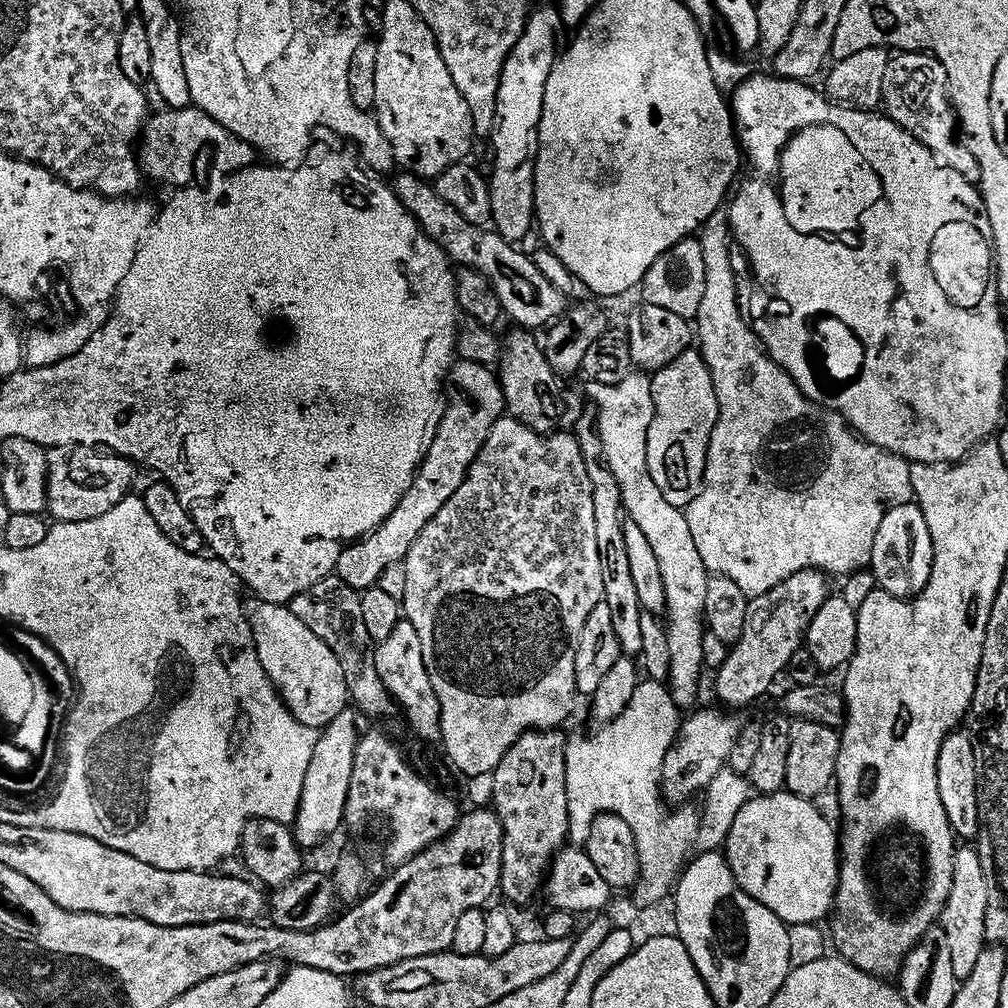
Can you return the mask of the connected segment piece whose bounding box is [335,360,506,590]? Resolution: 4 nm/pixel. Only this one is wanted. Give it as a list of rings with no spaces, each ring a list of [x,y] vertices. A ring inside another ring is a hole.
[[[460,360],[453,363],[450,380],[451,383],[460,384],[464,400],[456,400],[453,404],[451,401],[445,407],[434,446],[430,446],[430,454],[426,454],[410,490],[406,490],[390,518],[386,518],[386,522],[382,522],[367,538],[349,543],[341,551],[335,575],[346,582],[346,586],[357,590],[375,588],[379,585],[382,574],[390,570],[390,566],[403,564],[418,534],[422,534],[434,514],[438,514],[438,510],[442,510],[442,506],[446,506],[446,502],[450,502],[450,498],[458,494],[458,486],[462,486],[462,482],[468,477],[470,466],[478,458],[490,430],[505,415],[500,377],[489,365]]]

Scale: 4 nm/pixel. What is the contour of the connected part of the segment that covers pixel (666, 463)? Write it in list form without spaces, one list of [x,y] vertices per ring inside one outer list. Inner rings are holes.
[[[699,351],[684,352],[674,362],[670,362],[670,366],[661,368],[655,373],[652,376],[652,397],[656,403],[656,413],[648,435],[650,474],[654,478],[654,486],[662,490],[662,498],[666,498],[670,506],[686,510],[690,502],[694,502],[700,487],[704,484],[710,438],[714,434],[714,426],[720,417],[720,399],[714,390],[714,378],[710,376],[710,370]]]

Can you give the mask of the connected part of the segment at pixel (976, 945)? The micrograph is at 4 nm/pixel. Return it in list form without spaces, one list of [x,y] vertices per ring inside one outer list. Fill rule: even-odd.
[[[972,846],[957,847],[952,889],[942,917],[942,928],[944,924],[942,935],[950,946],[950,963],[954,966],[957,981],[963,982],[970,978],[970,974],[974,974],[974,966],[978,966],[978,958],[986,951],[987,913],[986,878],[982,874],[979,851]]]

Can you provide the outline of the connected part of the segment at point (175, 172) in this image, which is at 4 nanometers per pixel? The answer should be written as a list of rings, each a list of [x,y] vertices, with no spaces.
[[[168,108],[151,117],[144,126],[142,139],[138,144],[138,159],[143,175],[160,184],[176,184],[177,189],[187,188],[196,176],[196,159],[200,151],[209,144],[216,151],[216,168],[220,174],[240,172],[257,163],[258,153],[245,140],[240,140],[226,130],[201,108]]]

